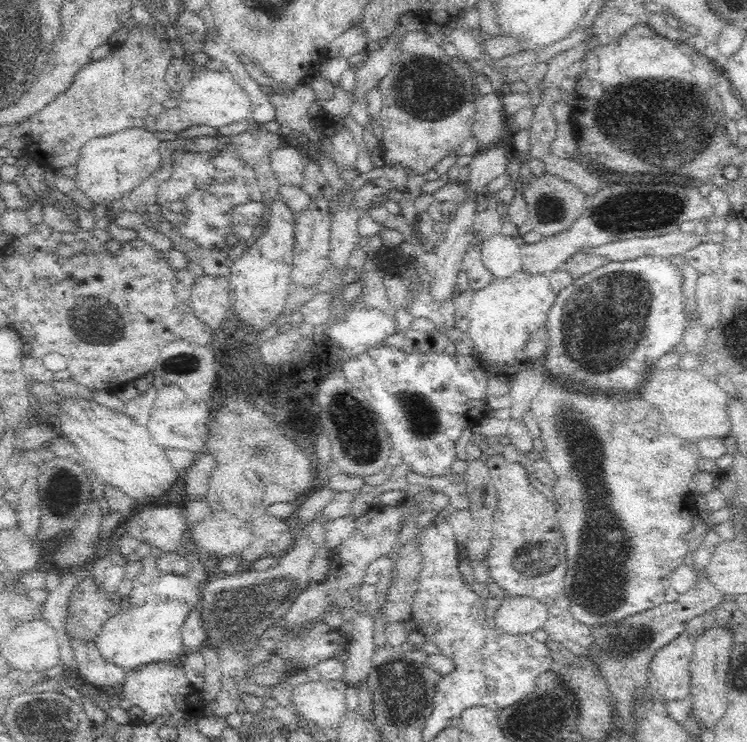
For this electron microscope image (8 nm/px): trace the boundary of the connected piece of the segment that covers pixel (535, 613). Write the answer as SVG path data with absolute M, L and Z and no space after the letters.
M529 596L505 598L495 612L496 627L514 636L543 629L549 611L538 599Z

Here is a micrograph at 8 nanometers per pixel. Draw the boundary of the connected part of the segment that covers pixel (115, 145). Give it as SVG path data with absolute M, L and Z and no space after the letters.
M130 128L111 136L104 138L94 138L84 146L77 159L78 173L74 177L81 193L86 194L88 198L97 206L106 206L108 202L120 200L144 180L153 175L158 169L162 168L162 156L160 156L160 140L154 136L154 132L148 132L146 128Z

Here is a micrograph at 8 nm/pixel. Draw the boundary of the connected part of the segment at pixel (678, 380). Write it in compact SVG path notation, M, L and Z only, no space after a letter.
M662 370L662 382L646 382L640 388L642 398L660 408L670 432L680 438L697 443L703 438L722 439L730 432L730 419L726 414L726 392L712 380L706 380L698 372L686 370Z

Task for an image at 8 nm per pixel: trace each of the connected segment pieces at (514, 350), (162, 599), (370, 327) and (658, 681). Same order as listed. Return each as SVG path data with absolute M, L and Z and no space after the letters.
M516 274L505 279L494 279L486 288L476 291L466 314L469 322L467 335L474 341L474 354L492 372L513 368L522 360L528 339L542 332L547 314L557 297L557 290L549 283L549 275Z
M148 554L140 559L142 570L131 579L133 589L130 595L122 603L121 610L104 624L99 636L94 641L102 658L106 662L122 668L127 674L150 663L182 659L187 651L182 645L181 629L188 614L200 605L202 596L197 583L186 575L158 571L156 569L157 558Z
M349 310L348 314L335 325L323 328L328 338L332 338L342 348L356 348L356 346L374 346L397 332L394 318L386 316L380 310Z
M682 633L653 656L649 686L660 693L666 702L690 699L691 660L694 652L695 638Z

